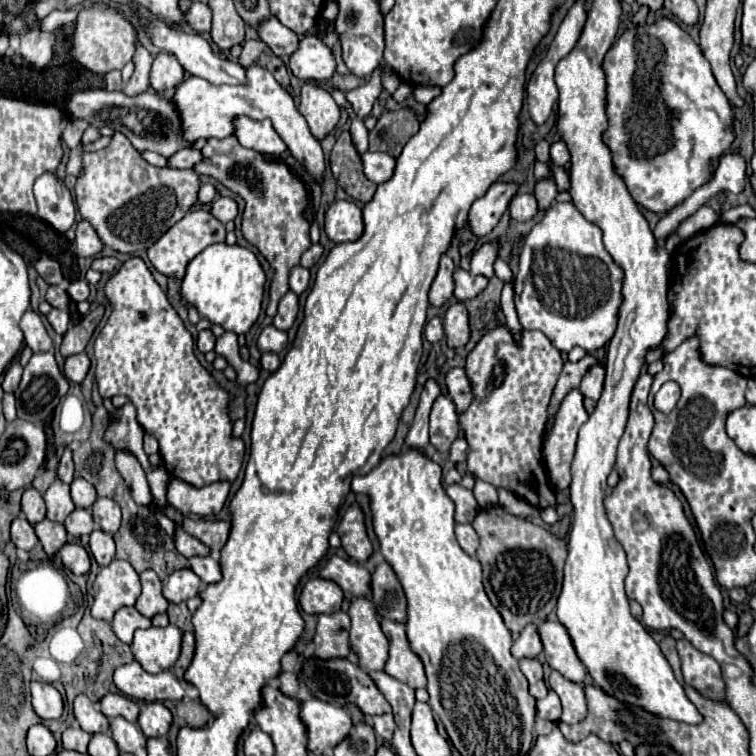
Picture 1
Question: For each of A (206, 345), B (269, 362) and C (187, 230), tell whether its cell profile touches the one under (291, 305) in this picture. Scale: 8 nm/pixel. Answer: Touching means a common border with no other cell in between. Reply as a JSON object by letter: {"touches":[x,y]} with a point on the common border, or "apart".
{"A":"apart","B":"apart","C":"apart"}

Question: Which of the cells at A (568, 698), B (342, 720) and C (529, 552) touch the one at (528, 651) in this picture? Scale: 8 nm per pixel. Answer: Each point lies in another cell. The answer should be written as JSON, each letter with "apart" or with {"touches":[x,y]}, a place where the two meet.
{"A":"apart","B":"apart","C":{"touches":[525,627]}}

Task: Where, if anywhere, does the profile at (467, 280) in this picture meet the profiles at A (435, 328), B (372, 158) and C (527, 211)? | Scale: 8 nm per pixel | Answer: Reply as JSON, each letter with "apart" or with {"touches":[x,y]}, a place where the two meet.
{"A":"apart","B":"apart","C":"apart"}

